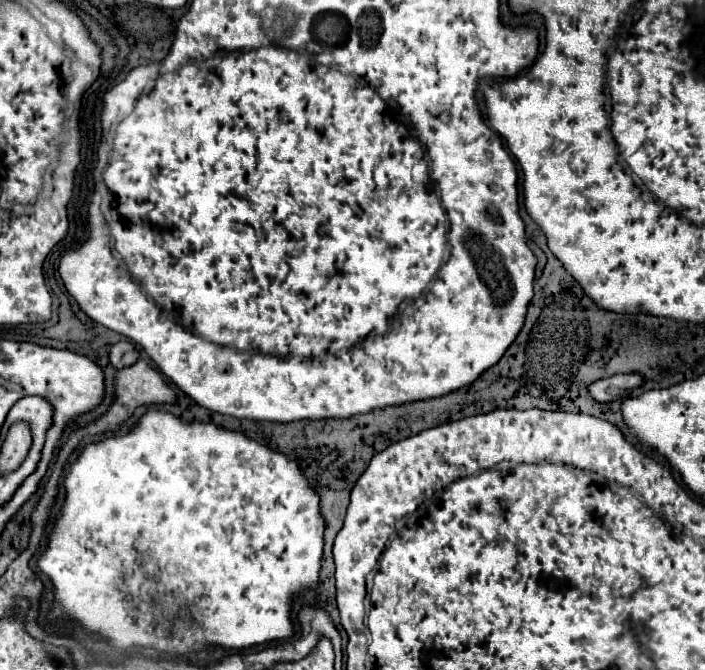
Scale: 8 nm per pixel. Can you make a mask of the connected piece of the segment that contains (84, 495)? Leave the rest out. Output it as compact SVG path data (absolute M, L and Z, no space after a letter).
M147 410L131 432L123 436L111 434L99 442L87 444L65 474L63 486L65 502L51 524L47 548L35 562L37 570L51 580L55 590L55 600L51 604L51 610L47 612L47 622L71 620L85 632L95 634L99 640L119 650L139 646L158 652L190 653L194 652L194 648L199 648L201 643L223 646L225 650L245 650L257 644L293 636L293 598L303 590L315 588L319 582L325 532L321 498L309 484L297 460L291 460L281 452L273 452L269 446L257 444L243 432L219 428L211 422L183 422L181 418L165 410Z

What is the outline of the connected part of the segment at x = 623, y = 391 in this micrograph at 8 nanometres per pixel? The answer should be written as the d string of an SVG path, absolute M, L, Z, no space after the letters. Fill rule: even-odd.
M617 374L611 378L601 378L589 386L589 396L597 402L611 402L627 398L643 378L639 374Z

